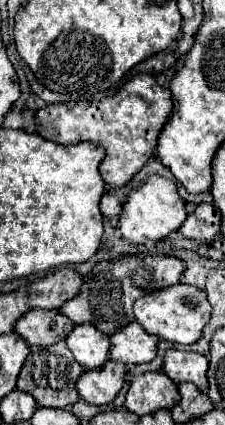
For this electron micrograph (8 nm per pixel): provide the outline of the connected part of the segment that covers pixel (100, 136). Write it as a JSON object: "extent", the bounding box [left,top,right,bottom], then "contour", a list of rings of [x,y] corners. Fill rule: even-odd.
{"extent":[35,73,173,187],"contour":[[[146,73],[135,75],[117,95],[105,97],[101,101],[79,101],[79,103],[59,103],[47,105],[37,111],[35,125],[41,137],[61,143],[65,147],[77,145],[81,141],[99,143],[105,147],[105,161],[99,165],[101,177],[109,187],[127,185],[135,173],[153,157],[157,137],[171,117],[173,101],[168,87],[159,85],[154,76]]]}

